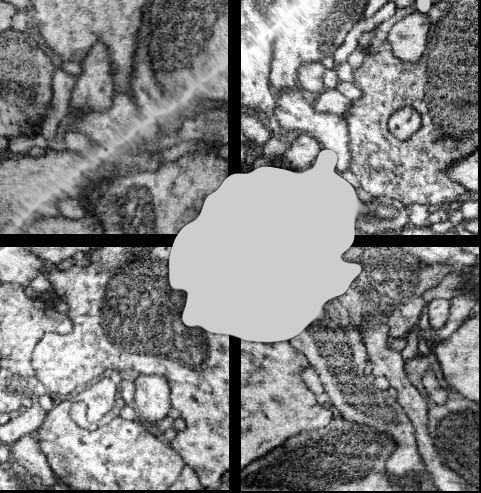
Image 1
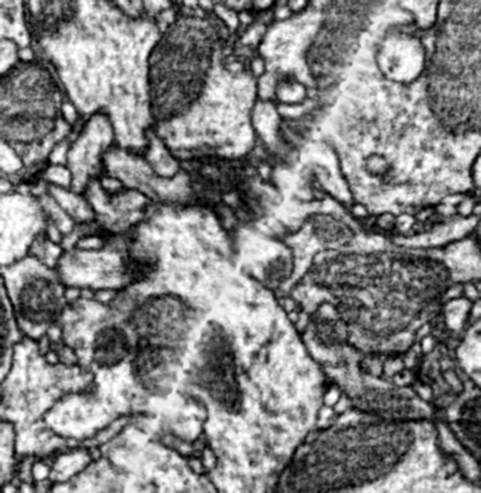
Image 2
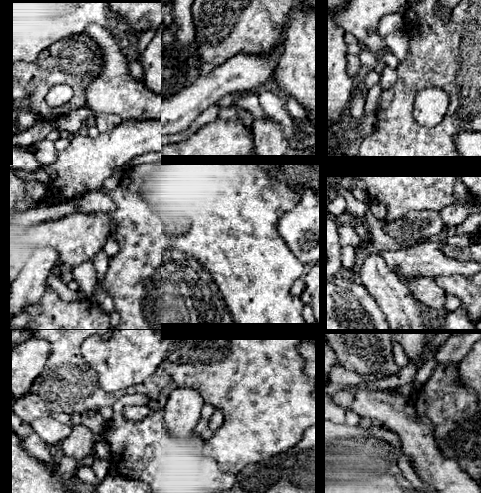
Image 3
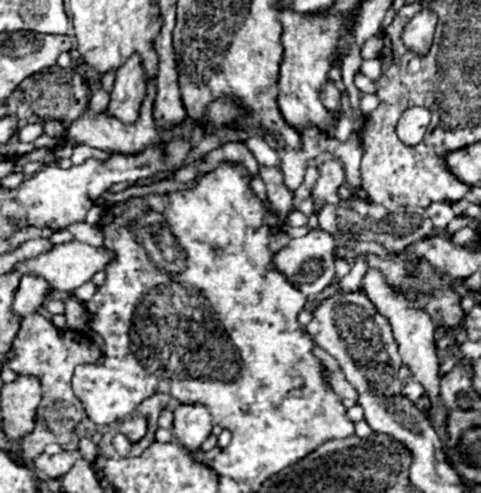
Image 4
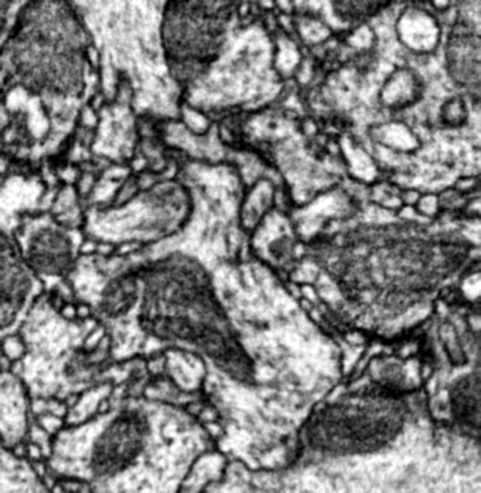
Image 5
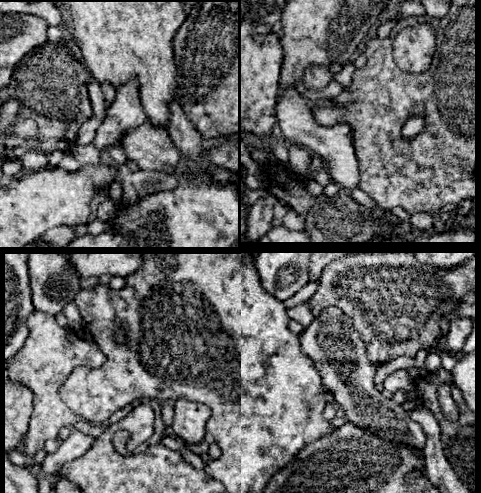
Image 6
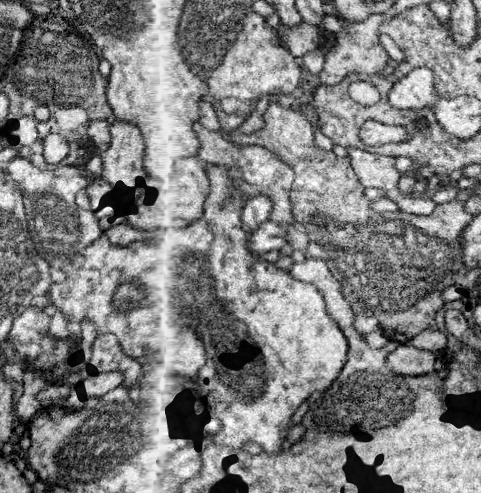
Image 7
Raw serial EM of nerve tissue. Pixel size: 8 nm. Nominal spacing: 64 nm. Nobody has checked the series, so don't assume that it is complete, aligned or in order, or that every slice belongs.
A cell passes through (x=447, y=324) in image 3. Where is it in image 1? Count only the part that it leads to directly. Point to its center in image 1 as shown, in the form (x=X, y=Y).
(x=438, y=309)

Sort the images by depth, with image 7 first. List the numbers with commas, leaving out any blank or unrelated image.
7, 5, 2, 6, 1, 4, 3

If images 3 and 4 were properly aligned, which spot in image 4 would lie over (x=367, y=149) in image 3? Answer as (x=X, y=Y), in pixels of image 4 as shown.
(x=358, y=175)

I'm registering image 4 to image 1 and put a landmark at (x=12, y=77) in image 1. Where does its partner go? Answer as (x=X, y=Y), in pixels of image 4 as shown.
(x=49, y=104)

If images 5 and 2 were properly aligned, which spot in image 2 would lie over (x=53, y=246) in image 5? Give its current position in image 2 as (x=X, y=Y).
(x=39, y=286)

